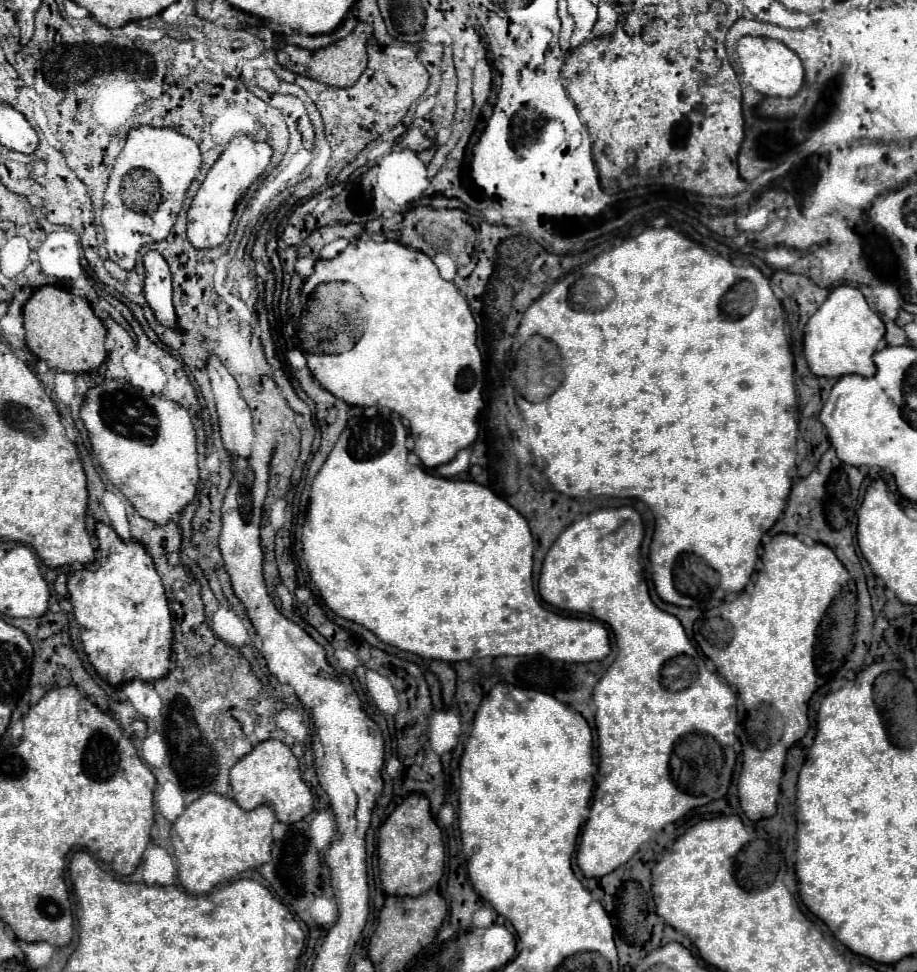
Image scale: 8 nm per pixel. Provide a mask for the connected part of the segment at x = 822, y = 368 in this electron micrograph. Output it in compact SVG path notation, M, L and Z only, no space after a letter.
M842 283L830 291L826 301L816 309L804 327L804 357L808 369L816 377L840 377L840 375L862 375L874 373L872 353L884 335L882 319L868 307L860 289Z

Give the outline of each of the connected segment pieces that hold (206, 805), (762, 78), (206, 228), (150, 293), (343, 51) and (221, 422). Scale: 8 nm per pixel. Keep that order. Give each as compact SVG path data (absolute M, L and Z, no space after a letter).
M206 793L190 807L186 807L184 815L180 815L170 831L174 853L178 859L178 879L190 893L211 893L214 888L228 883L252 867L260 867L270 861L272 849L272 825L276 823L276 815L268 805L260 805L252 811L242 811L232 799L226 799L218 793Z
M742 37L736 47L736 55L748 83L762 95L792 99L804 85L804 67L800 57L786 45L766 37Z
M238 133L226 145L226 149L220 153L220 157L214 161L214 165L206 173L198 193L192 199L190 209L186 211L188 241L194 247L216 247L226 239L238 199L246 193L252 181L266 169L266 165L270 163L270 157L272 157L272 147L268 143L254 141L244 133Z
M148 251L144 257L144 297L148 307L154 313L154 319L162 325L174 327L176 315L172 307L172 285L170 285L170 269L164 261L164 257L158 251Z
M358 23L356 29L346 35L344 39L330 43L328 47L322 49L302 49L298 45L286 45L278 51L278 63L282 67L286 67L288 71L296 73L296 75L304 75L304 77L312 77L320 83L332 85L332 87L350 87L358 81L358 77L364 73L366 65L368 65L368 55L366 55L366 41L372 33L372 27L366 23Z
M208 359L208 373L210 373L210 383L212 383L212 393L216 401L216 413L218 413L218 427L220 427L220 439L224 449L230 453L232 459L244 457L250 459L252 453L252 441L254 441L254 431L252 431L252 413L244 399L238 393L238 385L234 377L226 371L226 367L216 359Z

